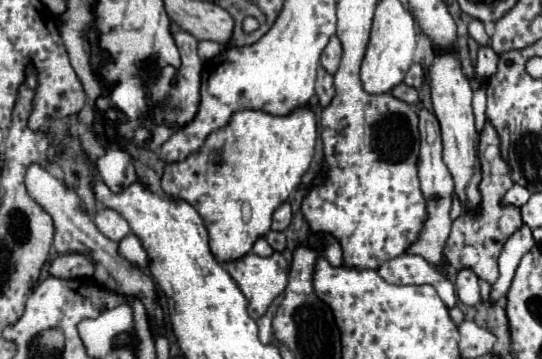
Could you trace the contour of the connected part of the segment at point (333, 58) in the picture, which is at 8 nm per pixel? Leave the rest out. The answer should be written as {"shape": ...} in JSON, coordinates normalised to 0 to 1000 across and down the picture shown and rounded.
{"shape":[[[616,100],[616,106],[609,111],[609,123],[598,134],[594,162],[590,162],[590,178],[601,189],[601,201],[616,206],[616,201],[624,195],[627,156],[631,156],[631,123],[627,123],[627,111]]]}

